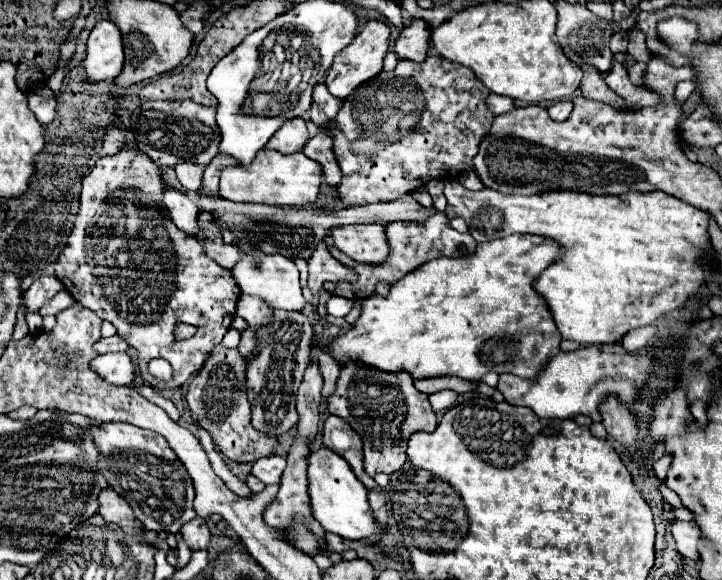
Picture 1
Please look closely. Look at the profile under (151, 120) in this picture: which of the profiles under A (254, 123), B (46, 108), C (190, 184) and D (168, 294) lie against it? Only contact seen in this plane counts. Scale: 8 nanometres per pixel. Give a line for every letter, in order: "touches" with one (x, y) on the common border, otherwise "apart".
A: touches (218, 129)
B: apart
C: touches (190, 161)
D: touches (143, 149)

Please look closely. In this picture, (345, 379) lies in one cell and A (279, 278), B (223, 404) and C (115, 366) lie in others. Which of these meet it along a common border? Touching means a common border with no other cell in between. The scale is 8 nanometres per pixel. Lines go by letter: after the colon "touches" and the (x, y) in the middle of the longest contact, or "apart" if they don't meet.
A: apart
B: apart
C: apart

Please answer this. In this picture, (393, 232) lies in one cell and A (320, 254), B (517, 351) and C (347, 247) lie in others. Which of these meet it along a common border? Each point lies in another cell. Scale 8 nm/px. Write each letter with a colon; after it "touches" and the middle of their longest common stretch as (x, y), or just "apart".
A: touches (342, 263)
B: touches (425, 263)
C: touches (359, 261)

